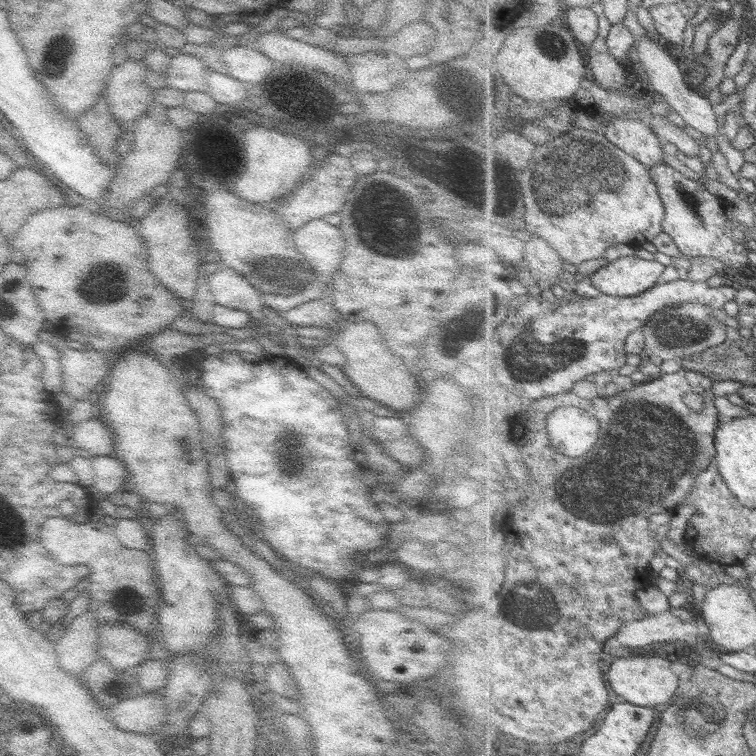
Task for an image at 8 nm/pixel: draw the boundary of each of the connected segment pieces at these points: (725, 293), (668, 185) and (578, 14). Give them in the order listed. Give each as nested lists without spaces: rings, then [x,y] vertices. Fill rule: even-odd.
[[[678,279],[670,282],[660,282],[648,293],[632,298],[622,298],[601,293],[598,298],[588,298],[583,294],[578,294],[580,299],[567,300],[544,300],[541,297],[532,297],[522,293],[514,300],[514,312],[510,314],[510,320],[506,326],[502,324],[498,328],[498,336],[502,346],[506,346],[506,354],[498,356],[498,368],[496,376],[498,382],[506,390],[512,390],[518,396],[528,396],[534,400],[542,400],[546,396],[556,396],[574,390],[574,384],[580,380],[592,378],[598,373],[606,373],[609,370],[619,370],[622,366],[629,364],[629,353],[626,352],[626,340],[632,332],[643,328],[648,324],[650,318],[659,310],[670,306],[680,306],[684,303],[704,303],[714,307],[718,312],[723,313],[723,308],[736,300],[739,290],[732,286],[720,285],[712,288],[707,281],[694,282],[690,279]]]
[[[668,163],[651,167],[651,173],[667,206],[664,230],[673,238],[686,258],[715,258],[726,267],[739,269],[751,266],[747,238],[754,235],[754,232],[735,218],[734,202],[715,196],[703,183],[688,178]]]
[[[568,8],[564,24],[573,32],[582,46],[591,45],[598,40],[600,20],[598,14],[590,8]]]

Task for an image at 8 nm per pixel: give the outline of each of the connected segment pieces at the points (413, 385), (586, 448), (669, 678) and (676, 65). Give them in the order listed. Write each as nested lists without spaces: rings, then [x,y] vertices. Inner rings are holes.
[[[348,322],[340,325],[340,332],[334,341],[346,355],[346,364],[341,367],[349,380],[358,387],[368,398],[390,406],[394,410],[410,410],[420,402],[420,384],[412,372],[404,366],[404,362],[384,344],[384,336],[378,326],[372,322]],[[344,328],[344,330],[342,330]]]
[[[561,406],[550,414],[550,438],[570,458],[588,456],[602,434],[601,420],[580,406]]]
[[[668,655],[662,656],[627,656],[617,658],[610,669],[610,684],[615,692],[626,701],[638,706],[656,708],[674,699],[680,692],[682,681],[672,670],[672,661]]]
[[[646,34],[641,38],[636,50],[638,58],[640,58],[640,66],[652,82],[650,89],[653,97],[667,101],[672,110],[683,117],[688,126],[692,126],[706,137],[715,139],[718,134],[724,134],[726,140],[732,141],[732,138],[728,138],[726,128],[720,126],[720,122],[718,122],[718,115],[714,112],[715,104],[712,104],[708,97],[698,90],[692,89],[692,86],[686,82],[686,78],[684,78],[686,68],[682,60],[676,60],[664,46],[658,44],[656,38],[651,34]]]

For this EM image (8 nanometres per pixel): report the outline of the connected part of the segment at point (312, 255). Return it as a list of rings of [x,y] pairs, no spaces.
[[[315,218],[298,228],[294,238],[298,250],[312,265],[319,281],[331,278],[333,272],[338,270],[338,262],[345,257],[342,230],[326,222],[326,218]]]

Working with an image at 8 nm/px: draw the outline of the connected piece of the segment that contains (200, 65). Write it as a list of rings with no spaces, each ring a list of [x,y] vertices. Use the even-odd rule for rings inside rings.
[[[180,54],[171,58],[171,63],[164,76],[172,88],[177,88],[183,93],[193,90],[206,90],[206,72],[208,66],[200,56]]]

